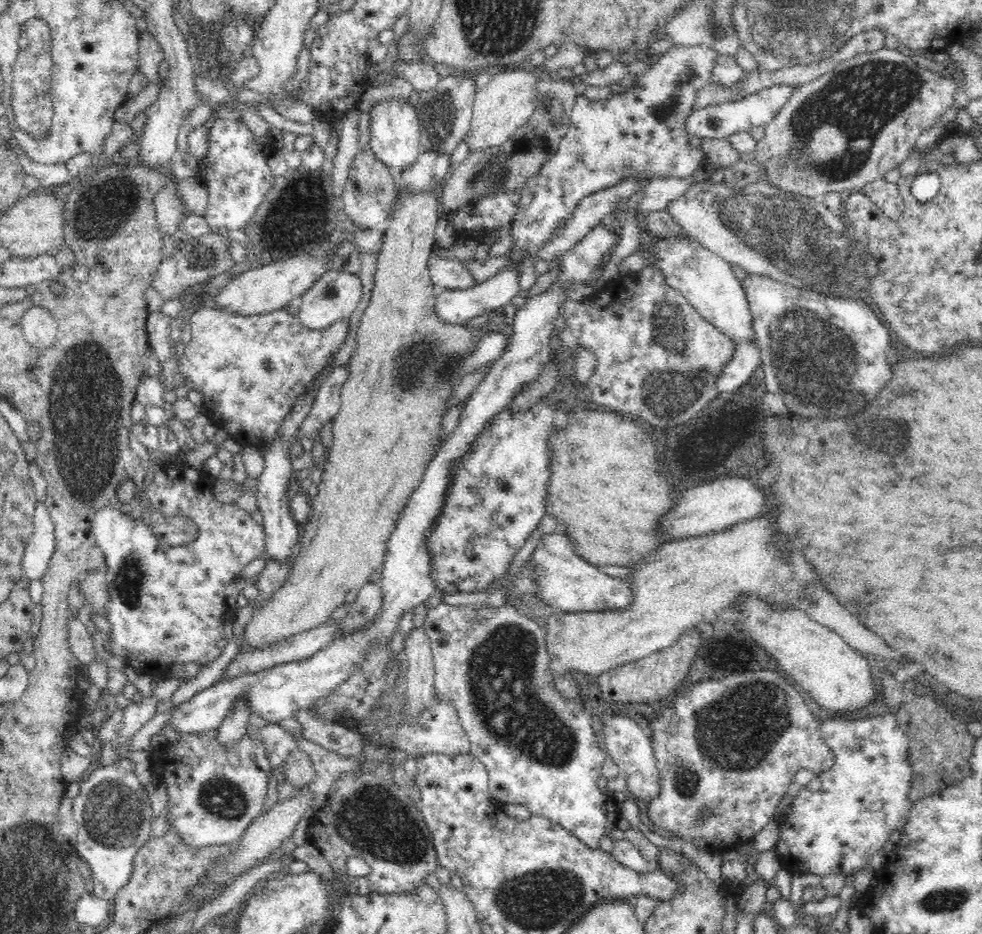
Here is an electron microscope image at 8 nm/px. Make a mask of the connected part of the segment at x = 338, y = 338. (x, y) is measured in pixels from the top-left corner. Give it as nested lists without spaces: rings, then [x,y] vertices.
[[[208,306],[186,316],[186,326],[192,333],[192,340],[181,348],[177,373],[186,377],[186,383],[192,383],[202,395],[201,411],[210,423],[225,430],[241,447],[259,449],[277,435],[300,396],[304,396],[308,389],[319,391],[316,386],[320,386],[322,372],[334,364],[335,354],[350,331],[348,320],[336,321],[326,329],[311,330],[302,325],[295,311],[286,308],[242,316],[227,308]]]

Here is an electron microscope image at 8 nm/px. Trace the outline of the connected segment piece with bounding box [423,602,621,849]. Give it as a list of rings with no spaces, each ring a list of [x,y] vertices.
[[[439,603],[427,612],[423,624],[424,632],[430,639],[431,651],[434,661],[434,696],[439,700],[449,700],[457,710],[459,721],[462,728],[466,731],[467,737],[471,742],[470,753],[477,758],[488,771],[489,791],[497,803],[504,805],[506,803],[523,804],[529,810],[531,815],[538,815],[548,818],[551,822],[561,825],[566,831],[570,831],[574,837],[577,837],[582,843],[592,849],[598,849],[600,840],[603,836],[608,836],[611,830],[617,827],[620,817],[620,804],[617,803],[614,796],[602,793],[598,789],[598,778],[601,776],[602,766],[608,757],[605,750],[600,749],[602,743],[596,736],[596,731],[592,727],[592,717],[584,712],[582,702],[575,699],[564,698],[564,695],[555,687],[552,675],[550,675],[550,654],[548,654],[545,631],[541,622],[541,617],[524,616],[518,609],[518,606],[504,603],[502,606],[492,606],[483,604],[478,606],[451,606],[446,603]]]

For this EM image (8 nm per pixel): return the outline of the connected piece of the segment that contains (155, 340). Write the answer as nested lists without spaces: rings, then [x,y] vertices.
[[[160,310],[152,311],[147,316],[149,345],[152,346],[160,364],[173,356],[170,337],[172,318],[174,316],[164,316]]]

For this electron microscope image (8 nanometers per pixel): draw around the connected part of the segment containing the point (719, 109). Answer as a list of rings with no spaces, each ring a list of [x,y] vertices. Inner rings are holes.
[[[774,85],[740,100],[694,109],[685,118],[683,124],[683,128],[686,129],[686,137],[692,139],[696,136],[702,140],[727,139],[732,134],[750,132],[756,126],[765,127],[778,114],[778,111],[782,110],[782,106],[790,100],[790,96],[796,89],[794,85]]]

